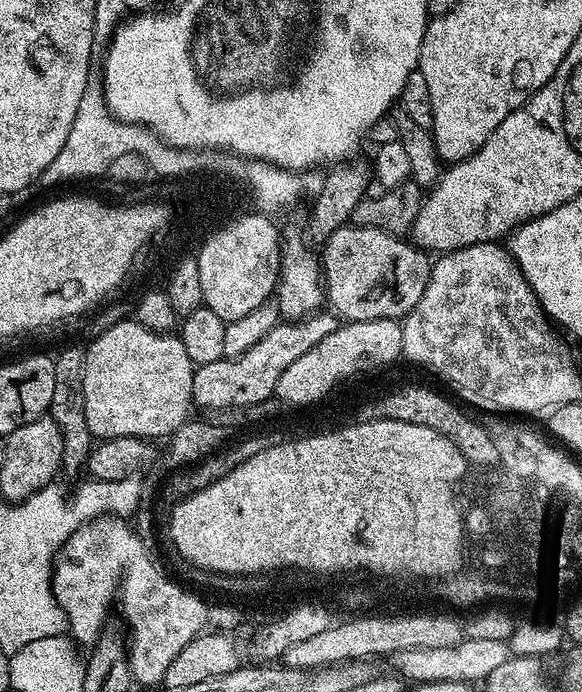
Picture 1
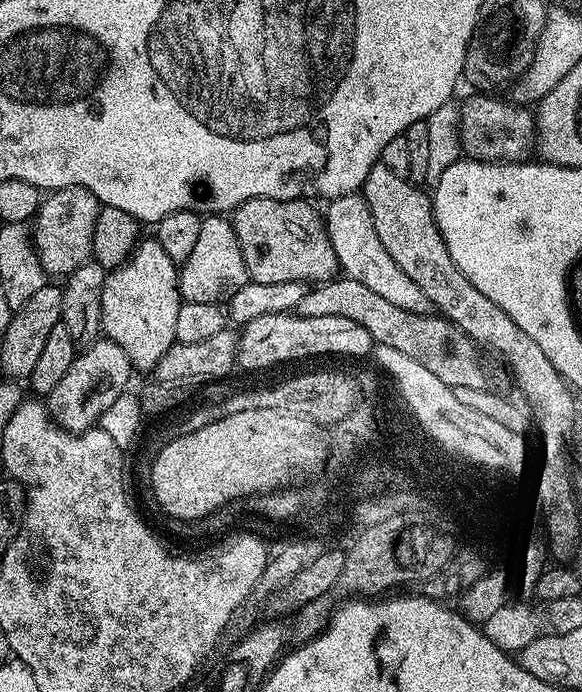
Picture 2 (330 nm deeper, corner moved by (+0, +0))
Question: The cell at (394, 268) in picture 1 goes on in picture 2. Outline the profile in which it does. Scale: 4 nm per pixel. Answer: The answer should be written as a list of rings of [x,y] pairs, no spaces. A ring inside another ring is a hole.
[[[250,198],[246,202],[242,202],[231,213],[230,219],[234,226],[234,234],[238,236],[238,246],[242,248],[242,262],[246,262],[246,270],[248,271],[248,279],[254,282],[294,282],[295,280],[303,280],[305,282],[323,282],[331,280],[337,275],[340,263],[334,254],[334,246],[330,246],[330,238],[328,232],[324,229],[323,215],[318,211],[315,212],[311,208],[307,199],[303,200],[275,200],[274,198]]]

